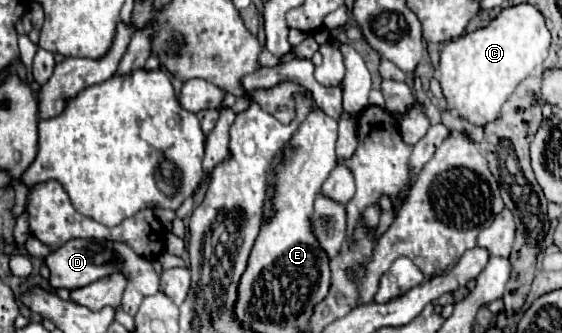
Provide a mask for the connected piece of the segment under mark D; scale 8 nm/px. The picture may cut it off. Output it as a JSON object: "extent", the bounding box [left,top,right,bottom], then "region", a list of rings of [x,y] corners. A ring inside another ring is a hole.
{"extent":[44,238,160,316],"region":[[[80,238],[80,240],[68,240],[66,244],[62,244],[60,248],[52,250],[50,256],[44,258],[46,260],[46,266],[50,270],[50,286],[54,290],[58,288],[68,288],[68,290],[74,290],[74,288],[82,288],[82,286],[88,286],[112,272],[122,272],[128,276],[128,286],[124,292],[124,312],[128,312],[130,316],[136,314],[140,302],[150,296],[150,294],[156,294],[158,288],[160,288],[160,278],[158,274],[154,272],[150,260],[138,256],[128,244],[124,242],[110,242],[110,240],[94,240],[94,238]]]}

